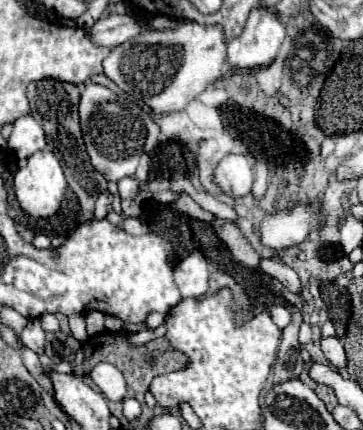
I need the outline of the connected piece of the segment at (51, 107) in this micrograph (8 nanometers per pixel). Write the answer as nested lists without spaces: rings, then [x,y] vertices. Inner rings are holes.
[[[42,80],[34,82],[28,86],[28,100],[32,108],[32,116],[36,122],[42,124],[46,130],[46,138],[50,144],[50,150],[60,158],[62,170],[66,174],[70,190],[78,196],[80,206],[84,210],[84,218],[92,218],[92,210],[96,204],[96,198],[108,190],[106,178],[94,170],[90,164],[84,140],[82,140],[82,130],[80,130],[80,120],[78,120],[78,86],[68,84],[68,82],[58,82],[58,80]]]

